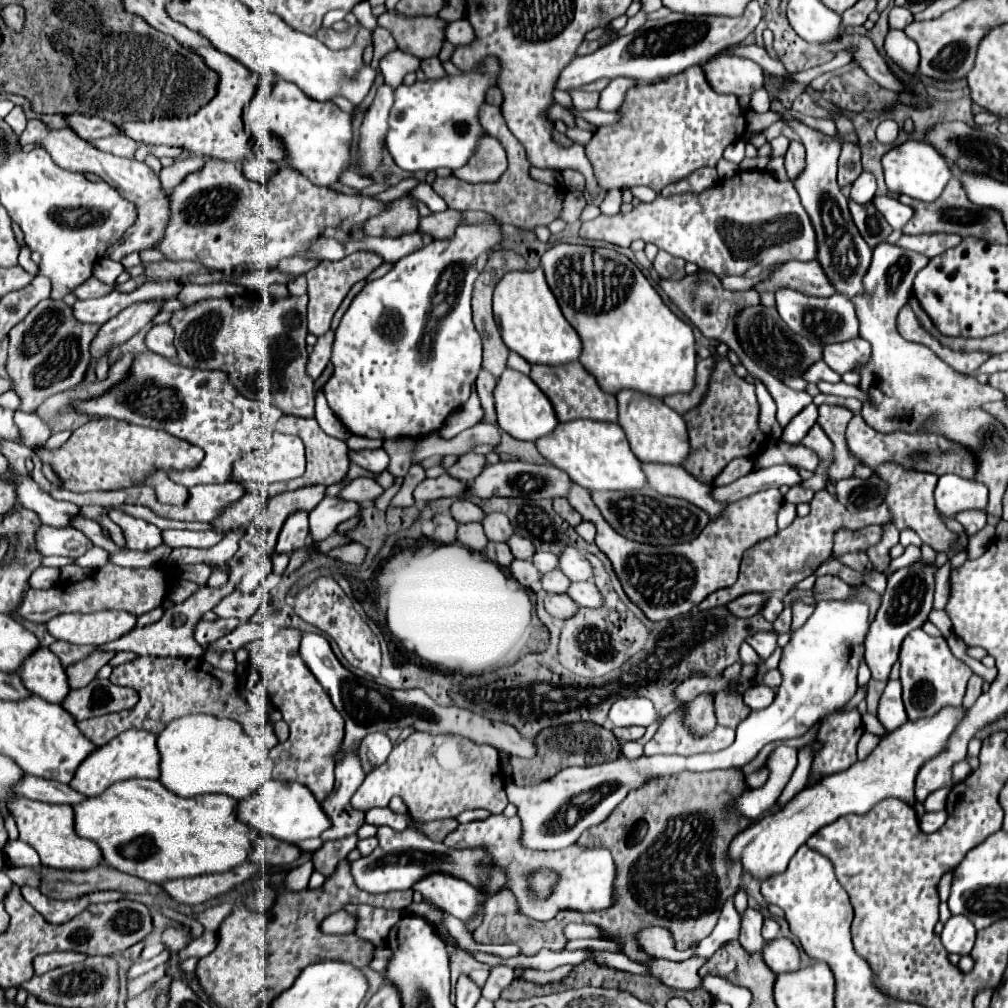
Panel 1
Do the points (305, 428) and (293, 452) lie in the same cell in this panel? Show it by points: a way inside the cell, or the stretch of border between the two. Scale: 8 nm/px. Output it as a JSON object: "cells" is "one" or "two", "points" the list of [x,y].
{"cells":"two","points":[[269,484],[287,482],[302,477],[306,471],[305,448],[301,438],[296,435],[279,433]]}

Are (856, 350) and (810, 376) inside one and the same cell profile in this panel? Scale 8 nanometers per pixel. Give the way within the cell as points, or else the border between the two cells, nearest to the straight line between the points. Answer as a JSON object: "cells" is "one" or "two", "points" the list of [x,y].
{"cells":"two","points":[[823,360],[833,371],[842,375]]}

